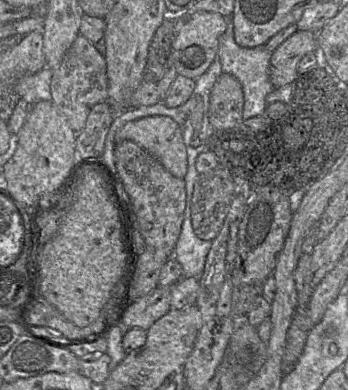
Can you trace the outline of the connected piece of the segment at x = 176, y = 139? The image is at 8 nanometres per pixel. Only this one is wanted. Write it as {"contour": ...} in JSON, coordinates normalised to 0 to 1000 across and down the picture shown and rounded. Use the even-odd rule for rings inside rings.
{"contour":[[[425,297],[365,313],[336,333],[328,367],[374,359],[434,392],[500,454],[529,459],[537,390],[514,321],[483,297]]]}

